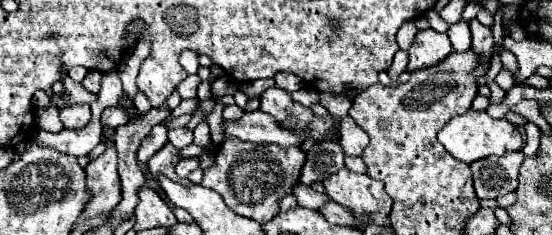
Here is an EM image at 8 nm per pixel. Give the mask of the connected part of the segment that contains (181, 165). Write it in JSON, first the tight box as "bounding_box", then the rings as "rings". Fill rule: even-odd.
{"bounding_box":[175,157,199,177],"rings":[[[189,157],[189,159],[181,159],[179,163],[177,163],[177,167],[175,167],[175,171],[177,171],[177,175],[179,177],[189,177],[189,173],[191,171],[195,171],[195,169],[199,169],[199,159],[195,159],[195,157]]]}

